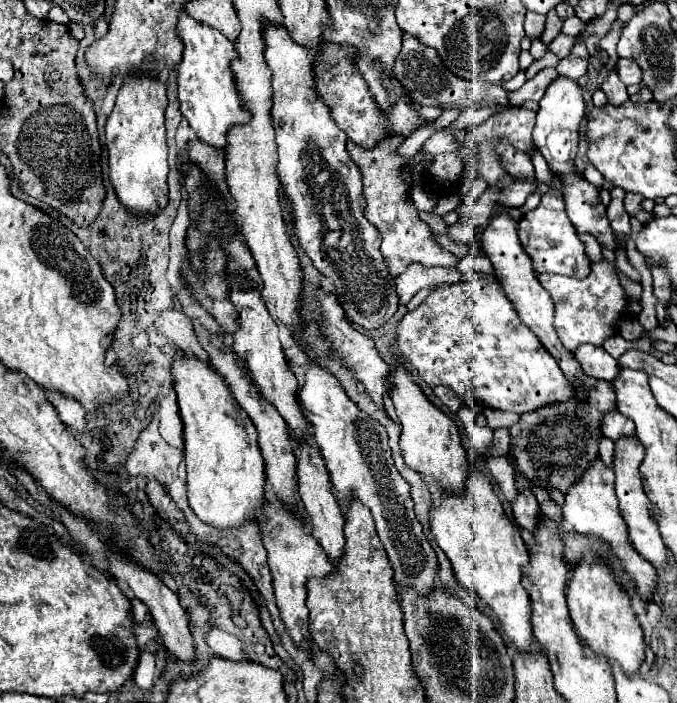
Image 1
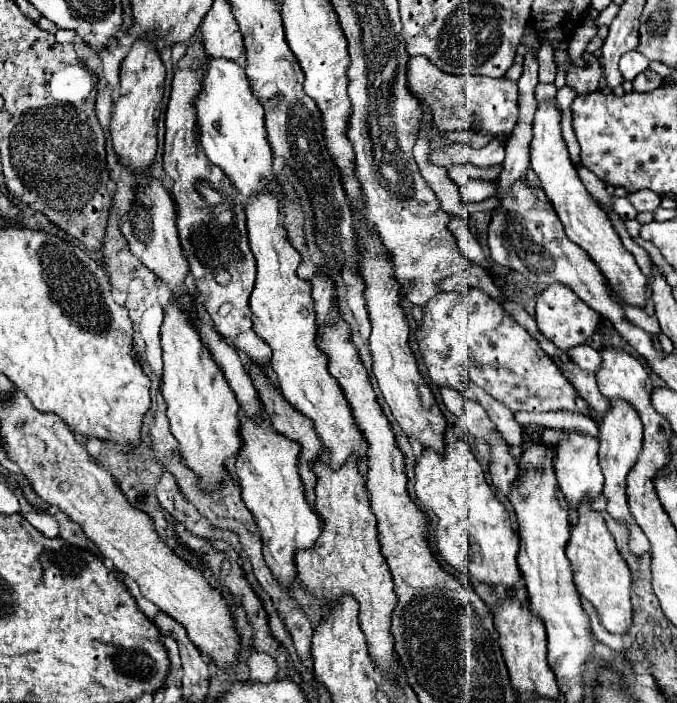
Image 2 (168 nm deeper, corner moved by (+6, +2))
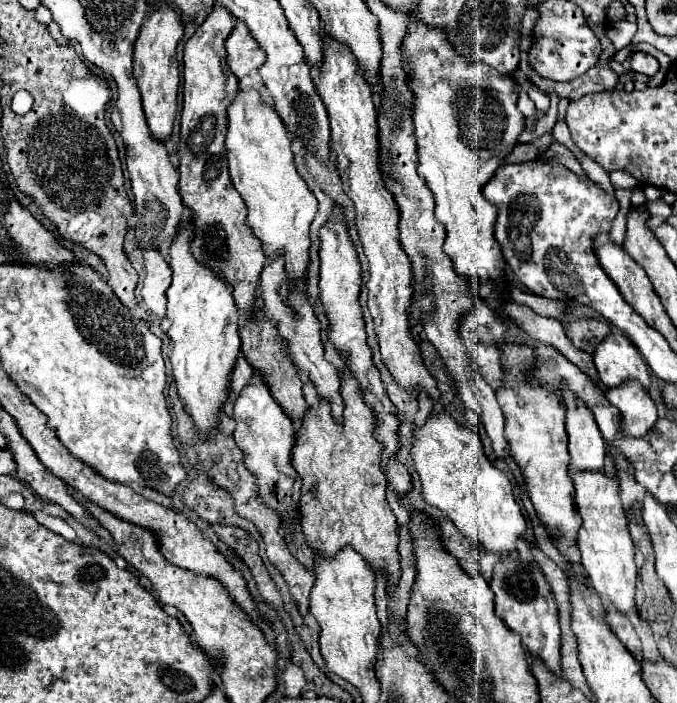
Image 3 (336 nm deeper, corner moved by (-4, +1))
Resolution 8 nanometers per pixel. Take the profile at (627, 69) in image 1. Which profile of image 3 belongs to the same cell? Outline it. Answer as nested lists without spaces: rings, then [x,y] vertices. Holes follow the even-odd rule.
[[[637,51],[631,57],[631,69],[637,71],[637,73],[643,73],[643,75],[653,77],[659,71],[659,63],[657,63],[657,59],[653,55],[647,55],[643,51]]]

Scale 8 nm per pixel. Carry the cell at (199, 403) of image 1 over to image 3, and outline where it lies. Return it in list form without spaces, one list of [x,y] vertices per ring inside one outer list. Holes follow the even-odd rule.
[[[185,213],[177,231],[177,239],[169,247],[173,281],[167,289],[167,319],[171,321],[167,335],[173,339],[173,351],[169,359],[177,381],[177,393],[189,415],[195,419],[199,431],[207,433],[211,427],[215,427],[215,423],[219,423],[217,413],[227,399],[229,375],[239,355],[241,339],[237,333],[239,313],[231,295],[231,285],[221,281],[209,267],[201,265],[193,257],[189,249],[193,239],[191,223],[193,217]]]

